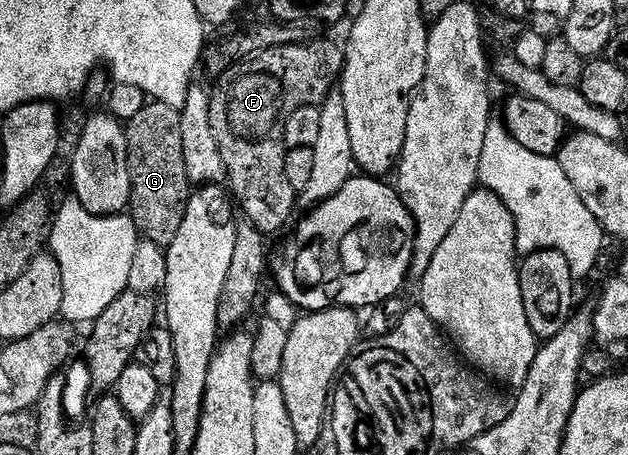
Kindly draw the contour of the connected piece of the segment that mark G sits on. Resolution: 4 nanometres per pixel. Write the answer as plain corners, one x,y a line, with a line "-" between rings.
162,101
146,103
143,111
139,111
139,115
125,125
125,138
129,144
131,171
128,212
144,240
168,247
175,235
179,235
179,227
191,196
191,166
183,159
187,134
181,129
181,111

